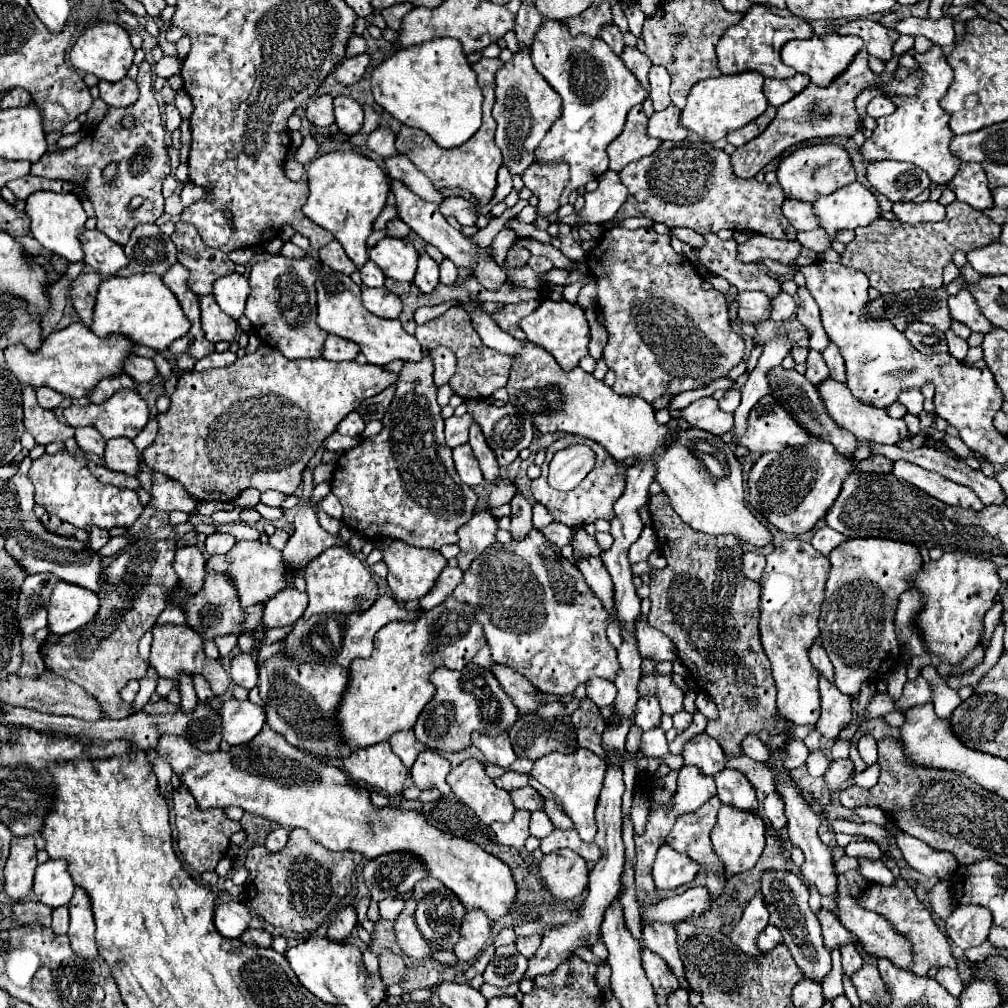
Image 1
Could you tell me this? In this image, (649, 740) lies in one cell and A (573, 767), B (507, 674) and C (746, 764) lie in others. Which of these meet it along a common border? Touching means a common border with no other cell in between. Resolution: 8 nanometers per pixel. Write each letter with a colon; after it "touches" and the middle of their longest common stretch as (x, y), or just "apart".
A: apart
B: apart
C: apart

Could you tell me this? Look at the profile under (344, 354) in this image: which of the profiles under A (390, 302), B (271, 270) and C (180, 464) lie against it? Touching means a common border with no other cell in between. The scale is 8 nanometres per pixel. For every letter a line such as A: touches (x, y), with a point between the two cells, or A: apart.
A: apart
B: touches (323, 344)
C: touches (336, 360)

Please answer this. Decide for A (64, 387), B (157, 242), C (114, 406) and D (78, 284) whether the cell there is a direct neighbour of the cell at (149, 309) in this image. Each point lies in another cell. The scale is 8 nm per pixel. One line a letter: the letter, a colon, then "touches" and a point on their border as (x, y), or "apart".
A: touches (112, 334)
B: touches (138, 273)
C: apart
D: touches (92, 311)

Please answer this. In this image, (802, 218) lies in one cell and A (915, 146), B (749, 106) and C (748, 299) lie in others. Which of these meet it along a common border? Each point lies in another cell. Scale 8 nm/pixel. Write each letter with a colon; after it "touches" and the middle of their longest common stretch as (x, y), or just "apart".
A: apart
B: apart
C: apart

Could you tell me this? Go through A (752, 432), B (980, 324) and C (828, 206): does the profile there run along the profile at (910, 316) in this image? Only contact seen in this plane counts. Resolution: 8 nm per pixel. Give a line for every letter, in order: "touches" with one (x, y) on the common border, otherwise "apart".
A: apart
B: touches (949, 309)
C: apart

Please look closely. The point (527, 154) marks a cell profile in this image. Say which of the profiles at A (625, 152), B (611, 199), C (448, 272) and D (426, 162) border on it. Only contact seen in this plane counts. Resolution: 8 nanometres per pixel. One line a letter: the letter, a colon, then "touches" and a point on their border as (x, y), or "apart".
A: apart
B: apart
C: apart
D: touches (494, 118)

